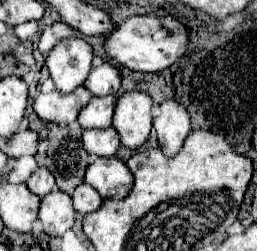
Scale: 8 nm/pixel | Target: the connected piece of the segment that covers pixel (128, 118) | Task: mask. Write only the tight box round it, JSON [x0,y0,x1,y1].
[112,92,152,150]

